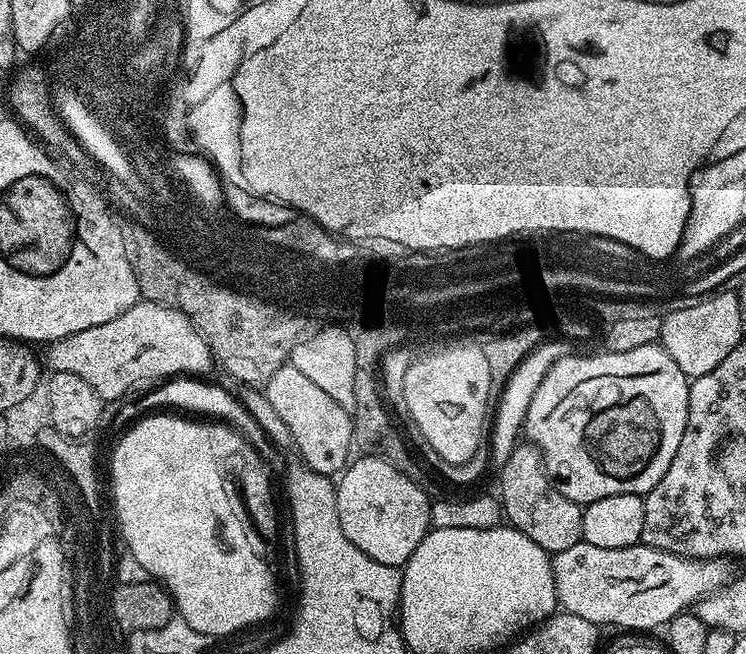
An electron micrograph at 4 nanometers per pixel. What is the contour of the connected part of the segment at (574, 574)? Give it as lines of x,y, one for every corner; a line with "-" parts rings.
580,539
574,546
552,556
552,573
556,587
556,603
563,611
578,614
586,622
597,626
617,624
620,628
656,628
666,626
670,618
691,609
705,596
724,587
730,580
727,559
691,560
689,556
670,554
666,550
638,543
622,546
618,550
605,550
602,546
590,546

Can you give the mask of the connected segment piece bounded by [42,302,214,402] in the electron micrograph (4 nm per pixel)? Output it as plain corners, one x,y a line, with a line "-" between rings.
140,302
110,322
51,341
44,351
42,358
51,373
75,374
85,379
106,402
123,399
126,392
144,382
204,376
214,368
212,351
204,336
181,311
165,304
156,308

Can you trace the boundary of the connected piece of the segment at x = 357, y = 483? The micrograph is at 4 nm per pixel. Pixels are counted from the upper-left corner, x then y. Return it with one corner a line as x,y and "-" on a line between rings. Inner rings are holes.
361,455
361,460
353,459
339,473
336,484
336,509
338,510
338,522
342,522
342,532
362,554
370,554
374,562
382,562
386,566
400,568
408,563
408,560
418,550
422,538
430,531
432,519
430,518
430,496
427,496
414,481
407,475
407,471
401,470
389,460
379,456

